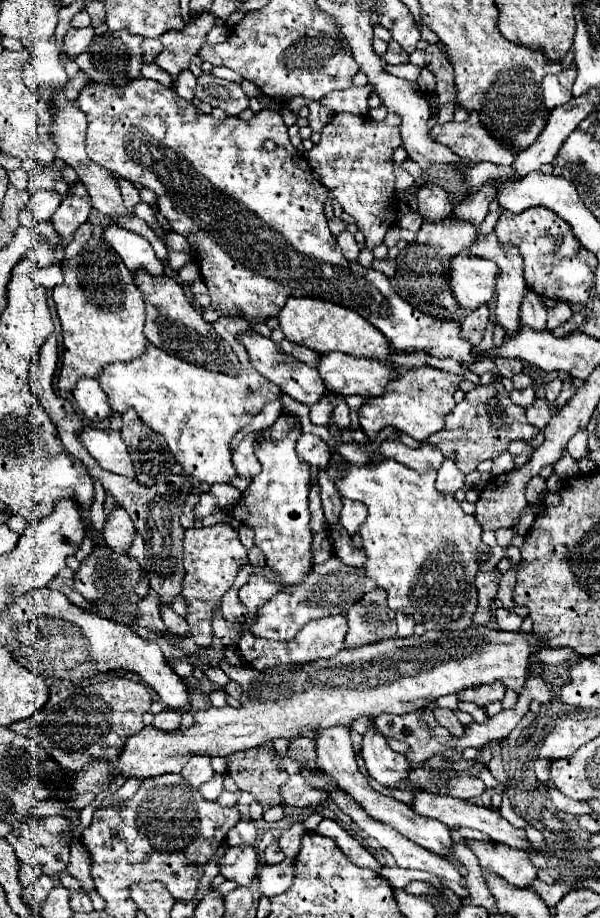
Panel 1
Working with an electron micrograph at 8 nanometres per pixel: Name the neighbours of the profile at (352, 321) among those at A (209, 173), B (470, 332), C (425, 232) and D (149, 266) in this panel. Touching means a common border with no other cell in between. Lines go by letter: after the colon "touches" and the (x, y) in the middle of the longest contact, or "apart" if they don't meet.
A: touches (345, 307)
B: apart
C: apart
D: apart

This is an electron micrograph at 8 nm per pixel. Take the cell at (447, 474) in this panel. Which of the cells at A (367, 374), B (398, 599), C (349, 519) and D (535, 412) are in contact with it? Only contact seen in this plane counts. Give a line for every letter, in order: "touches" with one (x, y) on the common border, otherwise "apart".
A: apart
B: touches (438, 489)
C: apart
D: apart

